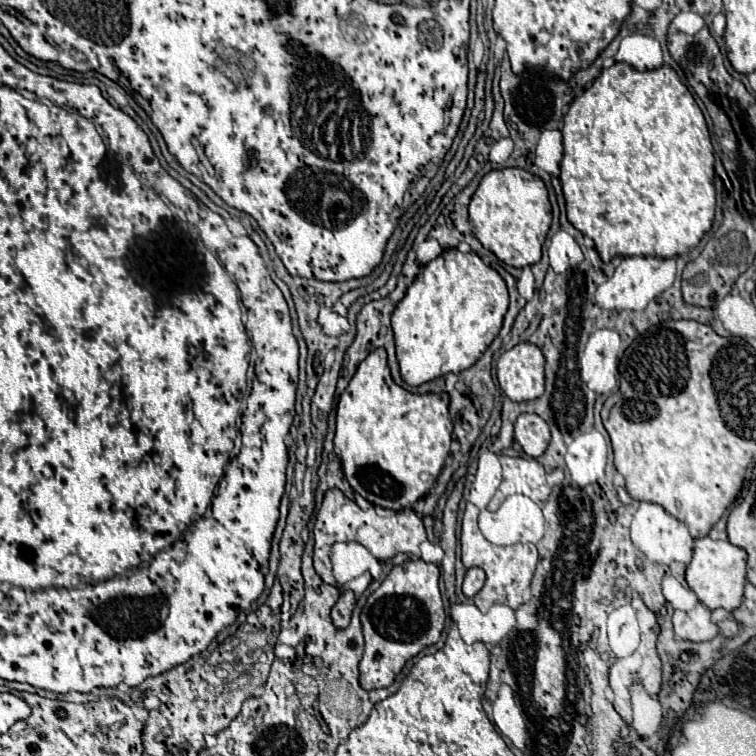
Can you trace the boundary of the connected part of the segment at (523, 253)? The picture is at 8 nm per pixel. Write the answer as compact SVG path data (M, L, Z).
M522 168L488 172L472 196L470 224L480 244L494 252L504 264L524 268L540 262L542 244L552 224L552 206L544 182Z

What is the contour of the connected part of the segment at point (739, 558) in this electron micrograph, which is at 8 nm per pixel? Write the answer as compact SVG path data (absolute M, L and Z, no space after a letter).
M708 536L698 538L694 542L694 558L686 570L686 582L696 592L700 602L704 602L710 610L724 608L732 612L740 606L744 584L746 584L746 552L730 542L712 540Z

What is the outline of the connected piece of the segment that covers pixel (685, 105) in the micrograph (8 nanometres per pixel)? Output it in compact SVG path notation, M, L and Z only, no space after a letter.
M616 62L602 70L594 84L570 104L562 136L564 158L560 164L560 182L568 220L594 240L594 248L604 262L610 262L614 256L674 258L696 248L712 228L716 192L710 132L692 94L670 66L638 72L626 62Z

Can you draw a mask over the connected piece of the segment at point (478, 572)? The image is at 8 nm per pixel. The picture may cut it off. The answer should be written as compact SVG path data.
M470 568L470 570L466 572L464 584L462 584L462 592L464 592L464 596L474 598L474 596L480 592L480 588L484 586L484 582L486 582L486 574L484 574L484 570L482 570L482 568Z

